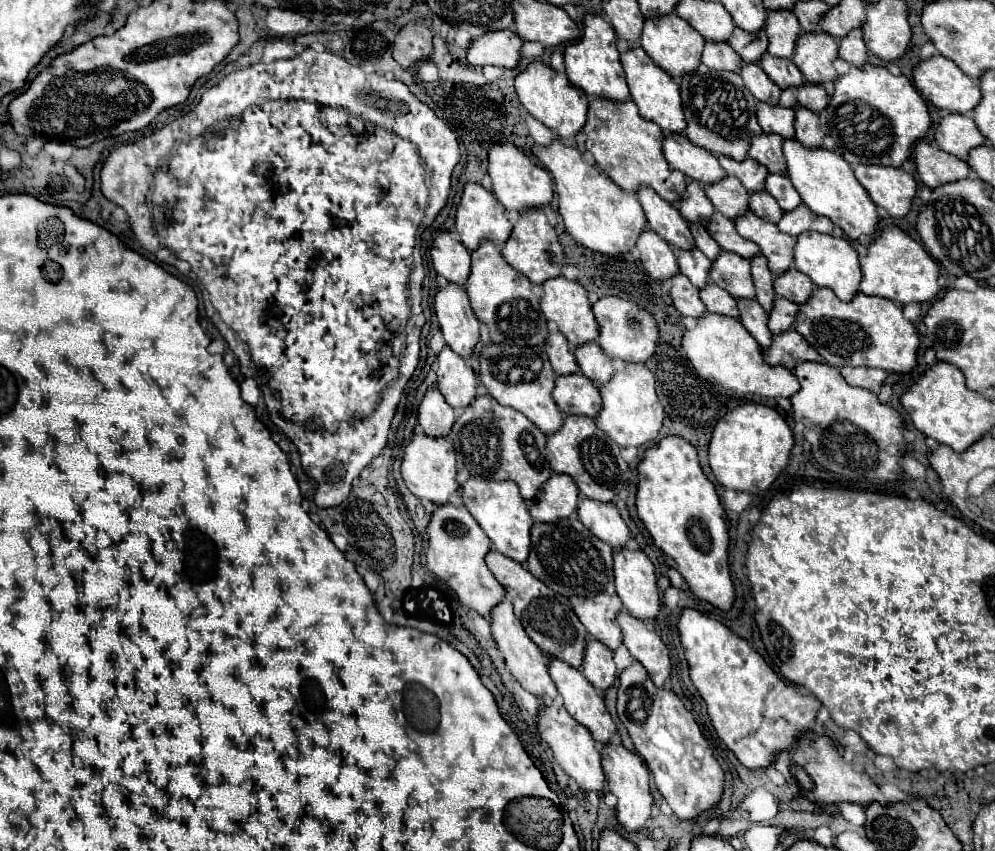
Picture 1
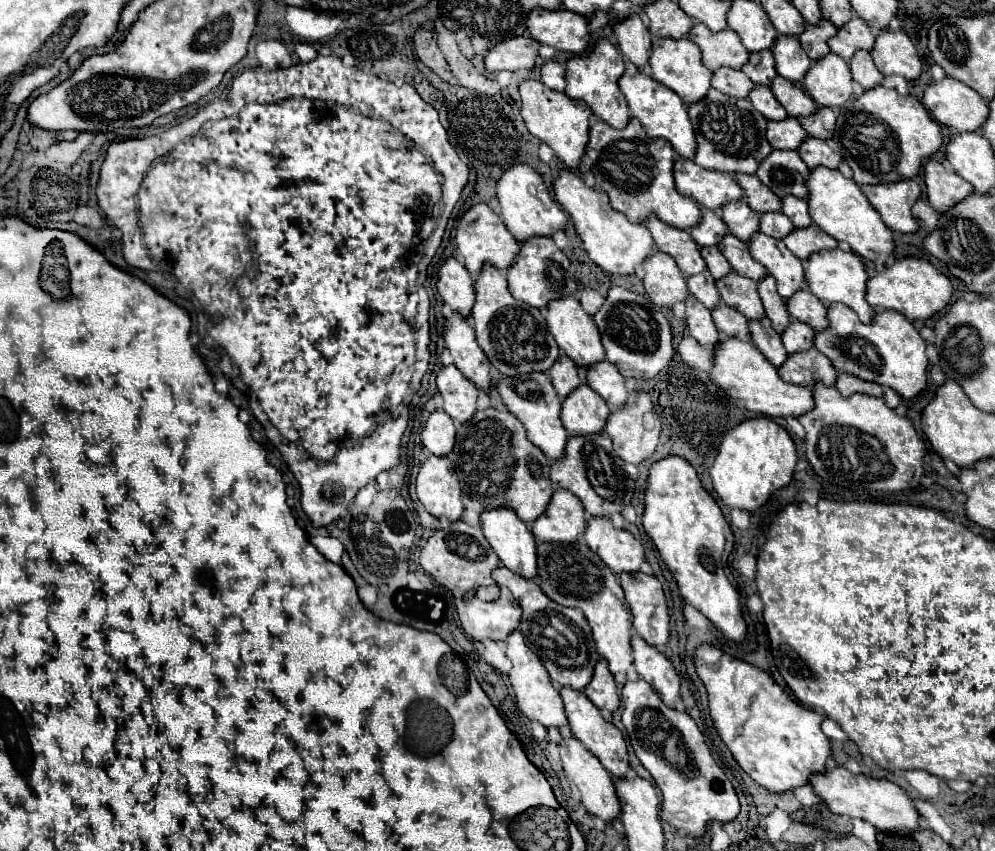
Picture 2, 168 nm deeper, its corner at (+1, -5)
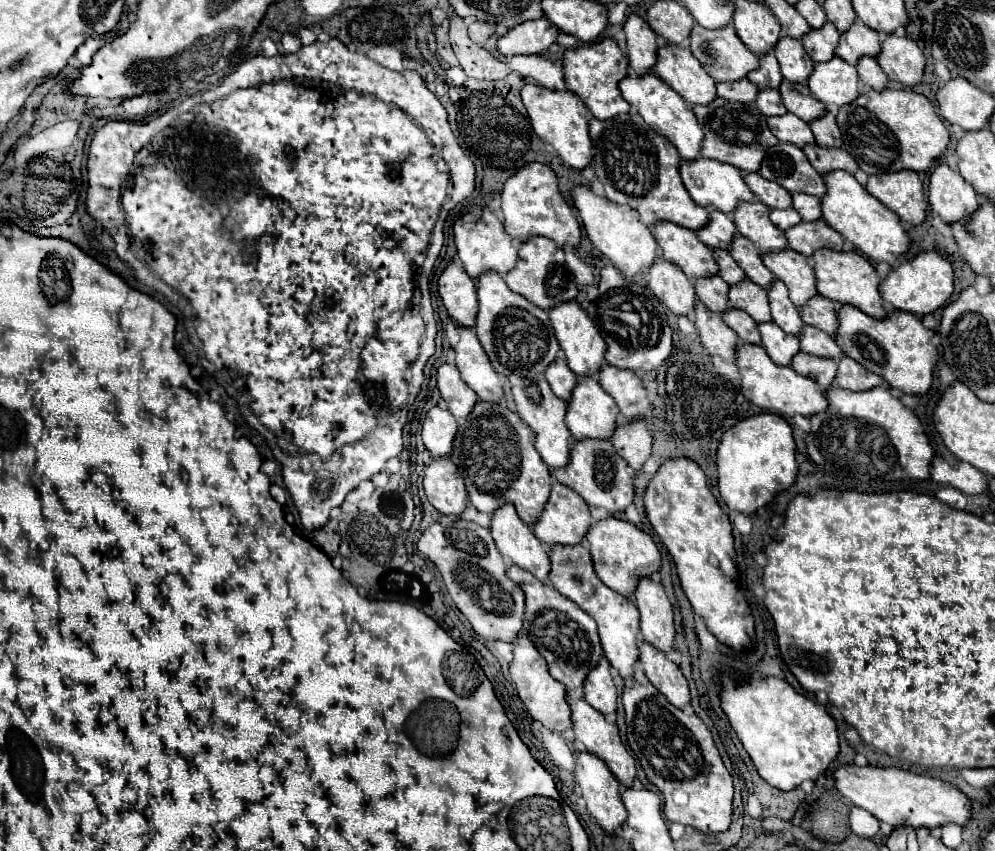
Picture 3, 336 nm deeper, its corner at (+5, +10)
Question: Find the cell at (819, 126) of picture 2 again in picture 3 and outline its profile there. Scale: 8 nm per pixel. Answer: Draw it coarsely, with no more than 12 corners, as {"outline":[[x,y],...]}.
{"outline":[[829,110],[811,120],[817,144],[841,146],[839,126]]}

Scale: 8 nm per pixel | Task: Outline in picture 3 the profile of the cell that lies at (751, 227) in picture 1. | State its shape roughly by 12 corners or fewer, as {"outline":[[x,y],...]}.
{"outline":[[793,248],[763,254],[795,306],[817,294],[813,268]]}

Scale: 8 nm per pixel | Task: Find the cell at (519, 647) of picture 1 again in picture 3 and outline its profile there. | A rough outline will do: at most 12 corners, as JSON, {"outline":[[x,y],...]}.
{"outline":[[531,640],[513,644],[509,676],[529,716],[571,728],[565,686],[549,676]]}

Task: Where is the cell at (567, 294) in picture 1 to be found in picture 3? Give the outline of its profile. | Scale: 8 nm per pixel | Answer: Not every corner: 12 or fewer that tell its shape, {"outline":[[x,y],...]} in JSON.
{"outline":[[575,300],[549,310],[577,376],[601,368],[607,346]]}

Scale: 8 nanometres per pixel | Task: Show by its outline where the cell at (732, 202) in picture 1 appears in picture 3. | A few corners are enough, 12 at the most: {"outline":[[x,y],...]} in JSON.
{"outline":[[759,200],[741,202],[733,212],[737,232],[761,254],[787,246],[783,230],[769,220]]}

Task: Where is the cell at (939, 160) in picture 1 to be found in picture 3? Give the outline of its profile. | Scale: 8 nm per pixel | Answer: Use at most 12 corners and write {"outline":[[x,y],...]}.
{"outline":[[937,162],[929,206],[947,224],[965,220],[979,198],[965,178]]}

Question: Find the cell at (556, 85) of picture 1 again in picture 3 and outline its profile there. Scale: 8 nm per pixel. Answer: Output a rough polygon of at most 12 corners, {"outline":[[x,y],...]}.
{"outline":[[521,90],[535,134],[567,166],[591,162],[591,112],[575,92]]}

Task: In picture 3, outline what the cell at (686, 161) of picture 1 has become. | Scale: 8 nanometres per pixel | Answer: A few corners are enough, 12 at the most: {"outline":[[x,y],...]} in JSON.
{"outline":[[695,158],[679,172],[703,208],[733,212],[755,200],[741,170]]}

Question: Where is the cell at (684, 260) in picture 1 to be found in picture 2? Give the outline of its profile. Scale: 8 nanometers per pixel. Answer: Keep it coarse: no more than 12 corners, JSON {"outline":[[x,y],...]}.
{"outline":[[709,271],[687,279],[689,291],[707,307],[721,303]]}

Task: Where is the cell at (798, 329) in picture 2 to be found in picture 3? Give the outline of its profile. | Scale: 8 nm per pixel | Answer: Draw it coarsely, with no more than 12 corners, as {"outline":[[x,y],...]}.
{"outline":[[803,324],[797,338],[803,352],[843,356],[827,332]]}

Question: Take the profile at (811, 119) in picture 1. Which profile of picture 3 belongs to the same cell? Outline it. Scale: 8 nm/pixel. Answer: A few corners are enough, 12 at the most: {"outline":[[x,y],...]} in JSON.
{"outline":[[805,144],[803,152],[819,174],[857,164],[843,148]]}

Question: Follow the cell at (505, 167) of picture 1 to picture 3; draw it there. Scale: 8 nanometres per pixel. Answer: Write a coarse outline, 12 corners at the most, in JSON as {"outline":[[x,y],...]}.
{"outline":[[547,164],[501,190],[505,230],[525,242],[579,244],[579,222]]}

